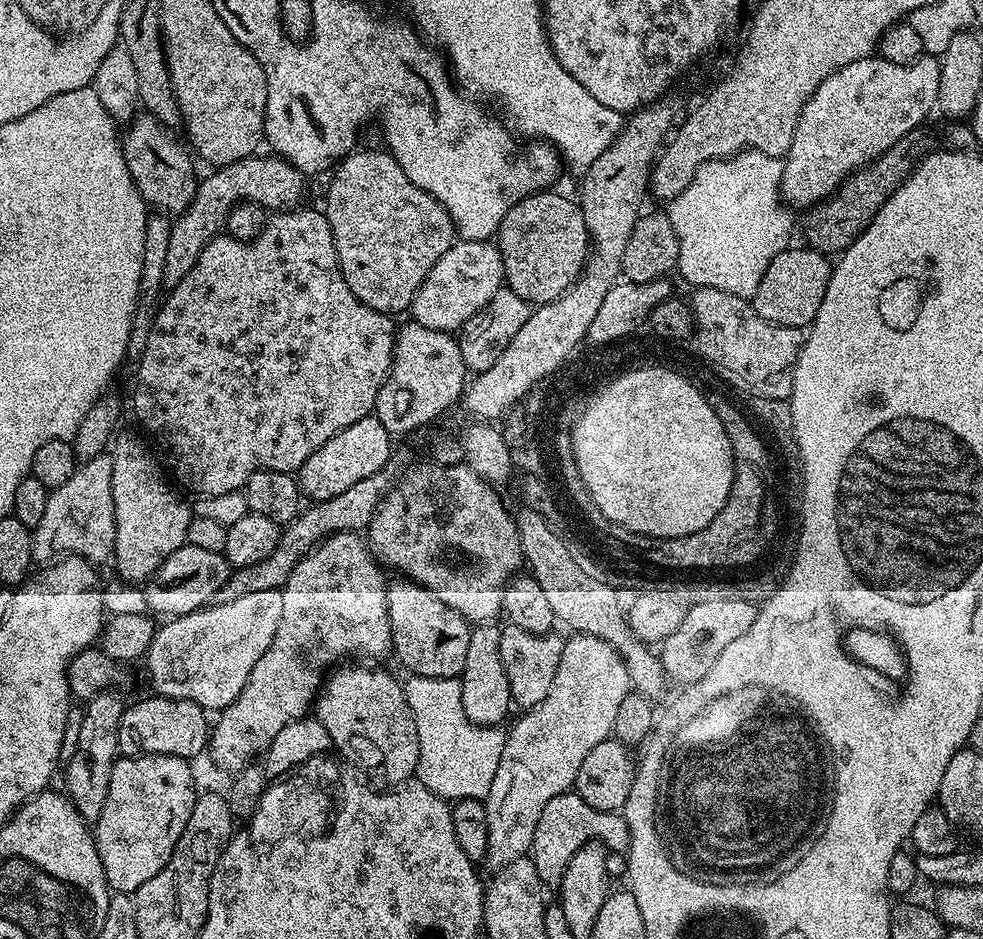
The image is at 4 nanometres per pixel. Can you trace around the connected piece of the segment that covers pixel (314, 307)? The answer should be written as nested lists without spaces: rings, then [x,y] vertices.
[[[297,206],[277,211],[264,221],[264,227],[255,240],[236,240],[233,236],[221,234],[204,245],[198,262],[178,286],[174,286],[163,297],[155,313],[152,329],[144,351],[138,357],[140,365],[136,368],[136,389],[132,392],[132,408],[140,419],[140,424],[164,447],[167,467],[172,467],[171,475],[176,475],[175,483],[181,489],[189,488],[197,497],[230,494],[243,489],[246,478],[258,470],[278,470],[279,472],[299,473],[300,468],[334,434],[354,426],[364,416],[373,415],[378,390],[392,365],[392,351],[396,345],[397,325],[392,325],[393,317],[379,312],[354,298],[354,290],[346,286],[346,278],[340,269],[336,243],[330,230],[330,222],[323,211]]]

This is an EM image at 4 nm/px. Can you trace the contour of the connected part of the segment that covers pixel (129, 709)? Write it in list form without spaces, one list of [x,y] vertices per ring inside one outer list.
[[[148,694],[145,700],[125,707],[118,726],[117,742],[124,756],[181,756],[183,760],[191,761],[192,756],[209,747],[210,716],[192,701]]]

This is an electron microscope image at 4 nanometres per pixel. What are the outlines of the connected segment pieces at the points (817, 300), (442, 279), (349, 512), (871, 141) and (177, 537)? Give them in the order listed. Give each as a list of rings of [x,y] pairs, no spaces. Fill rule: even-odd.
[[[789,246],[782,254],[778,254],[766,266],[766,274],[762,274],[762,282],[758,282],[758,290],[751,296],[752,308],[771,324],[781,324],[791,328],[807,329],[818,314],[818,306],[822,306],[822,298],[826,298],[826,286],[830,282],[832,264],[825,253],[809,246]]]
[[[457,239],[450,250],[446,250],[446,254],[442,254],[442,258],[430,266],[430,272],[418,286],[412,299],[411,319],[430,330],[459,333],[461,326],[474,318],[474,314],[478,314],[478,310],[482,310],[482,306],[486,306],[486,302],[498,294],[503,284],[504,263],[495,243]]]
[[[388,470],[375,472],[370,474],[370,478],[362,478],[362,482],[349,486],[343,494],[337,494],[335,498],[309,503],[300,515],[281,531],[278,546],[274,546],[271,554],[250,566],[235,569],[229,575],[228,581],[216,591],[215,603],[232,602],[234,598],[259,591],[283,589],[294,566],[308,555],[320,541],[336,532],[359,533],[361,530],[367,529],[377,506],[394,483],[394,476],[391,476],[390,473],[391,471]]]
[[[873,54],[830,74],[830,78],[826,78],[826,82],[810,94],[806,106],[802,106],[802,114],[794,130],[794,142],[790,142],[782,170],[780,195],[785,205],[797,204],[804,210],[828,199],[851,172],[876,160],[903,136],[917,131],[923,125],[920,123],[927,118],[928,111],[937,107],[940,63],[937,57],[927,54],[913,64],[890,62],[879,54]]]
[[[124,436],[118,440],[115,441],[116,449],[114,444],[110,452],[113,462],[113,506],[116,519],[112,555],[121,581],[144,582],[154,575],[165,558],[186,543],[194,512],[190,504],[179,496],[181,493],[170,483],[165,469],[156,465],[155,458],[148,453],[148,448],[142,441],[135,440],[132,436]]]

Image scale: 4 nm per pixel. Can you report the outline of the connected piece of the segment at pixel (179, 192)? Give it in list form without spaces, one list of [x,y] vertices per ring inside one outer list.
[[[137,114],[125,128],[128,129],[123,129],[122,143],[126,166],[144,203],[164,214],[179,214],[187,210],[198,183],[198,175],[192,169],[193,157],[189,149],[183,143],[180,145],[168,133],[171,131],[154,116]]]

